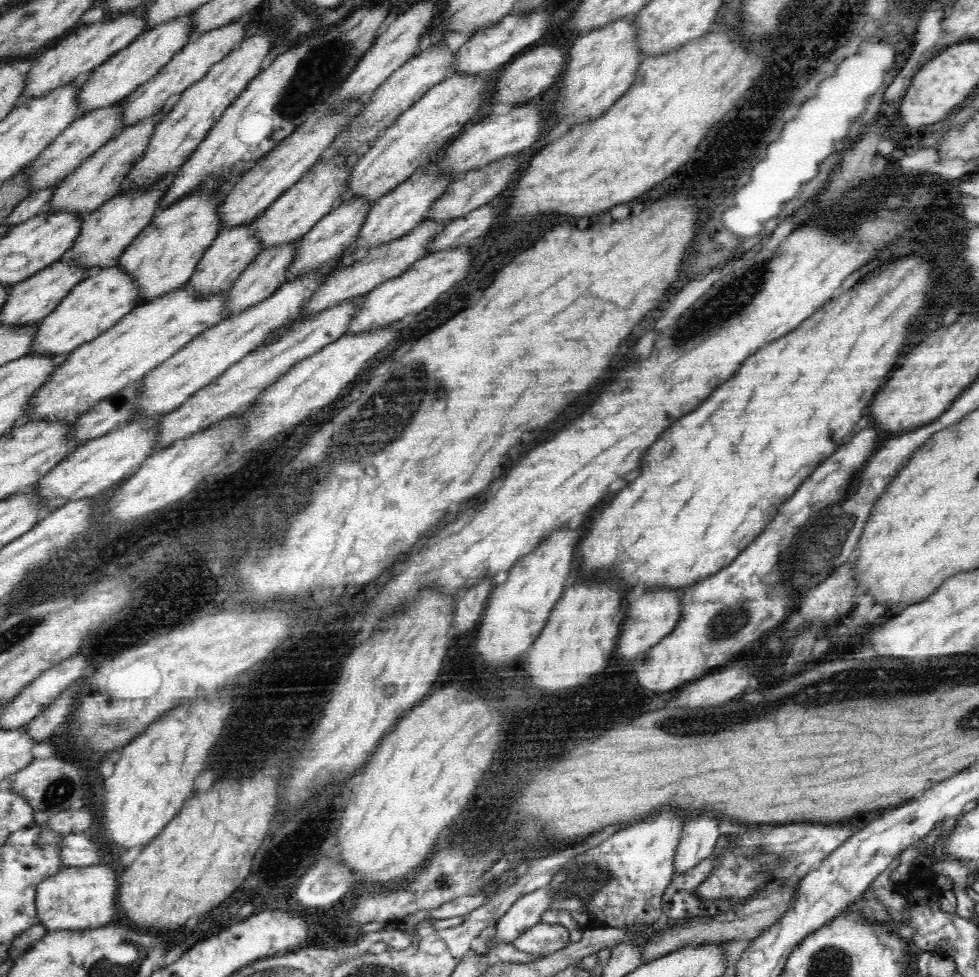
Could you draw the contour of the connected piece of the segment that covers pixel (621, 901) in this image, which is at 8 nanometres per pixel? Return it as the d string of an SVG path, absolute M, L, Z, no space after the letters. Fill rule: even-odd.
M666 810L576 855L548 885L553 894L551 908L567 910L585 929L609 927L613 930L632 924L658 923L664 917L662 896L672 882L674 855L682 830L682 818Z

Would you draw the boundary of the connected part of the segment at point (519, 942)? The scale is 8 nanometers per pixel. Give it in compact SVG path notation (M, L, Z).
M538 923L520 934L512 945L524 952L549 955L571 943L570 929L562 924Z

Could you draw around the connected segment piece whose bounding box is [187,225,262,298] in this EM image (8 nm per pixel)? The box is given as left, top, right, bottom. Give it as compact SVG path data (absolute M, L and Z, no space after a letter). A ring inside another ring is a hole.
M252 225L222 229L198 261L194 274L187 282L187 288L195 292L195 296L199 298L202 296L206 298L210 294L224 294L233 287L240 274L248 268L251 262L254 262L260 252L262 252L261 244L252 231Z

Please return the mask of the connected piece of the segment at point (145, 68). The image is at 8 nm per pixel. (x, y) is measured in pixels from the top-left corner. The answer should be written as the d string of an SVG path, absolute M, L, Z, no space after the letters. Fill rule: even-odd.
M196 10L189 16L158 24L156 28L144 29L126 48L122 48L120 52L110 56L104 64L95 68L93 75L82 84L81 91L77 94L78 116L98 108L114 106L131 95L140 84L154 78L164 65L172 60L172 56L191 40L190 36L193 36L191 23L192 18L196 16L195 12Z

